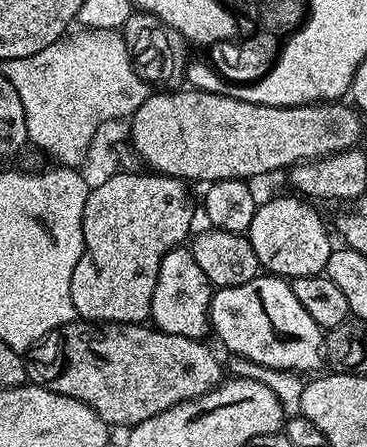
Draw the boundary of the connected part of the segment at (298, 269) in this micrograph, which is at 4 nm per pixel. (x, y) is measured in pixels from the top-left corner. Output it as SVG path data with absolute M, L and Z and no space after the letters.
M303 197L270 198L258 207L248 237L258 257L258 265L263 271L277 277L293 280L322 274L328 264L332 249L330 234L322 223L322 218L313 210L311 203Z

